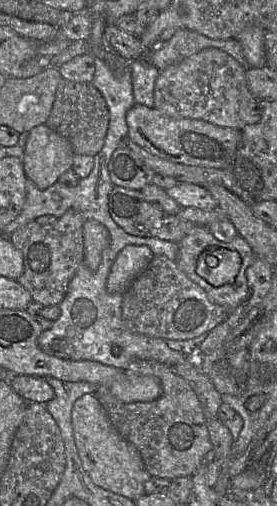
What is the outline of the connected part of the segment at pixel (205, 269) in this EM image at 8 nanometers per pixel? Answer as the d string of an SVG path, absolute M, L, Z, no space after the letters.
M211 248L202 252L197 260L196 273L210 285L220 287L231 284L237 277L242 258L236 251Z

